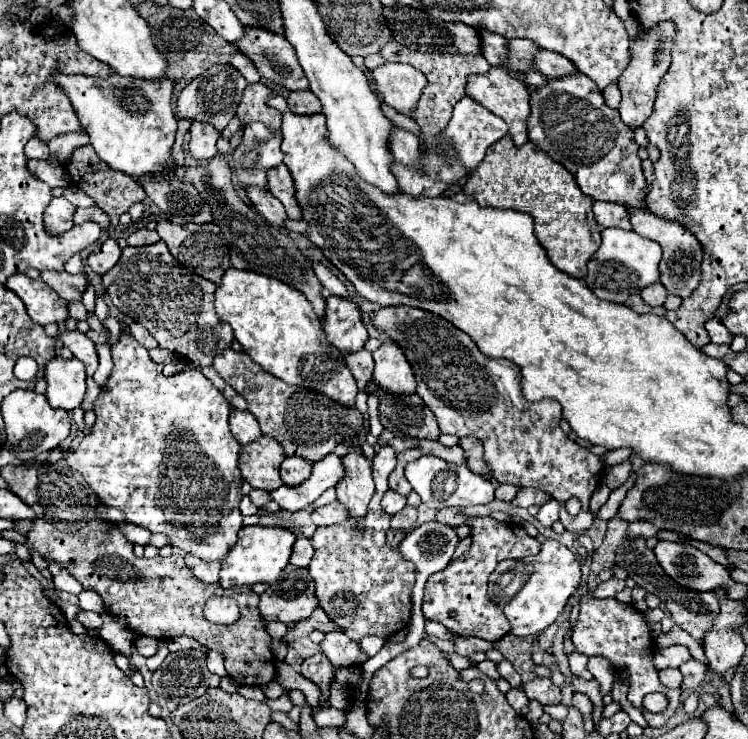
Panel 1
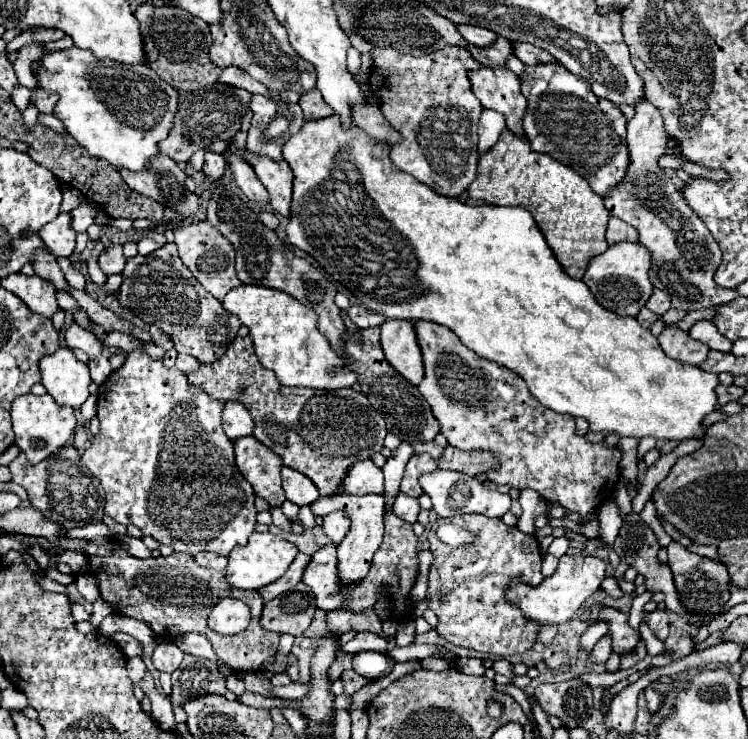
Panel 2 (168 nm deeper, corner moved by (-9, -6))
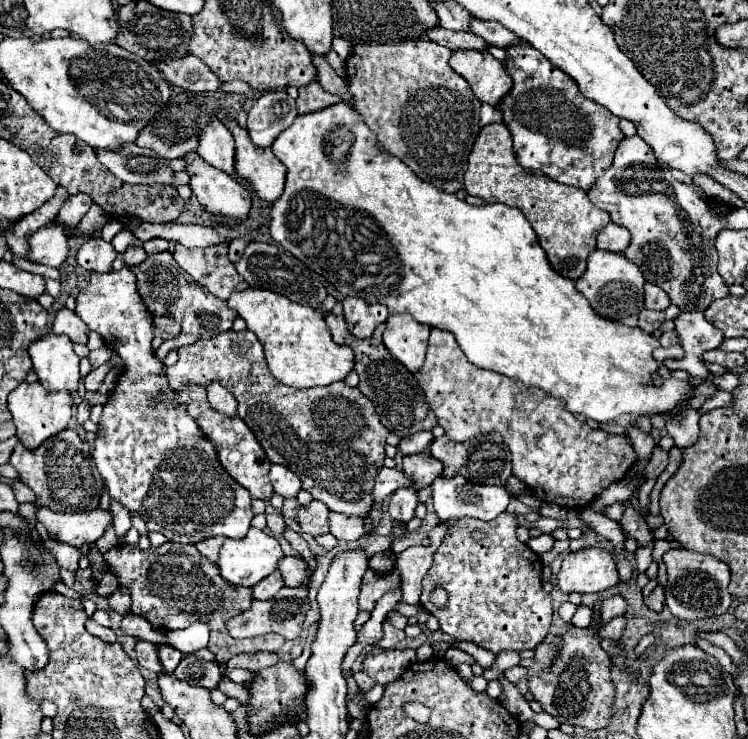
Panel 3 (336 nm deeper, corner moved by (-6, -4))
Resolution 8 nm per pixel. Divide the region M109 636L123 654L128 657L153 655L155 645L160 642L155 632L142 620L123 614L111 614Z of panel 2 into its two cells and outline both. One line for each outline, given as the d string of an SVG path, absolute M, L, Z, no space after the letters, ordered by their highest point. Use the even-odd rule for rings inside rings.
M111 614L111 628L109 629L109 635L113 635L114 632L123 632L133 636L142 648L142 656L152 656L155 645L160 642L146 622L123 616L123 614Z
M114 632L113 635L109 636L111 637L112 642L115 642L115 645L121 649L125 656L133 657L143 655L139 642L133 638L133 636L129 636L123 632Z

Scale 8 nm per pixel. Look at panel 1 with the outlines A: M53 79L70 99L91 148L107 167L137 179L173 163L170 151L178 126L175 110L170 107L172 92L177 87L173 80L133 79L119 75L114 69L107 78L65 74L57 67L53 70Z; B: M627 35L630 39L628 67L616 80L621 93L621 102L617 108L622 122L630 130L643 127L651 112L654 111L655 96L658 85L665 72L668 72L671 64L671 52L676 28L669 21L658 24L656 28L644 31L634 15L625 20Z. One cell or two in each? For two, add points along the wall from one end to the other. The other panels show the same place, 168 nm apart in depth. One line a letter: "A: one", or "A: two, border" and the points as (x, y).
A: one
B: one

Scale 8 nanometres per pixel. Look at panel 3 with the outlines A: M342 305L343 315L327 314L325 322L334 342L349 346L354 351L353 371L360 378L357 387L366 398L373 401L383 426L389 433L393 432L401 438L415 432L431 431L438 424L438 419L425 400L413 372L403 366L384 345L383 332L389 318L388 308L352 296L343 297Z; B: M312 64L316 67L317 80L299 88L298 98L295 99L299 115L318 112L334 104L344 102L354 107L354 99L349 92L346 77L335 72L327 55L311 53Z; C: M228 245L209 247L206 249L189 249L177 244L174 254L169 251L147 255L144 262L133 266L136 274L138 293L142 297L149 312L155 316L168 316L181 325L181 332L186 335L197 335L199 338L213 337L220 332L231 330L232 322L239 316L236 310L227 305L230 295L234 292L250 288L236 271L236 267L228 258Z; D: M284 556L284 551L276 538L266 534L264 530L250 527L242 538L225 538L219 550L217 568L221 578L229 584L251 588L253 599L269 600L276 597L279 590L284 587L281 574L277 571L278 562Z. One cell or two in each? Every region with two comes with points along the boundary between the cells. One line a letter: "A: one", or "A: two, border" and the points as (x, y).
A: two, border (343, 314), (347, 329), (357, 338), (370, 338), (375, 329), (384, 323)
B: two, border (317, 80), (325, 89), (336, 93), (343, 101)
C: two, border (173, 254), (173, 259), (191, 278), (217, 297), (226, 301)
D: two, border (276, 571), (272, 571), (250, 587)

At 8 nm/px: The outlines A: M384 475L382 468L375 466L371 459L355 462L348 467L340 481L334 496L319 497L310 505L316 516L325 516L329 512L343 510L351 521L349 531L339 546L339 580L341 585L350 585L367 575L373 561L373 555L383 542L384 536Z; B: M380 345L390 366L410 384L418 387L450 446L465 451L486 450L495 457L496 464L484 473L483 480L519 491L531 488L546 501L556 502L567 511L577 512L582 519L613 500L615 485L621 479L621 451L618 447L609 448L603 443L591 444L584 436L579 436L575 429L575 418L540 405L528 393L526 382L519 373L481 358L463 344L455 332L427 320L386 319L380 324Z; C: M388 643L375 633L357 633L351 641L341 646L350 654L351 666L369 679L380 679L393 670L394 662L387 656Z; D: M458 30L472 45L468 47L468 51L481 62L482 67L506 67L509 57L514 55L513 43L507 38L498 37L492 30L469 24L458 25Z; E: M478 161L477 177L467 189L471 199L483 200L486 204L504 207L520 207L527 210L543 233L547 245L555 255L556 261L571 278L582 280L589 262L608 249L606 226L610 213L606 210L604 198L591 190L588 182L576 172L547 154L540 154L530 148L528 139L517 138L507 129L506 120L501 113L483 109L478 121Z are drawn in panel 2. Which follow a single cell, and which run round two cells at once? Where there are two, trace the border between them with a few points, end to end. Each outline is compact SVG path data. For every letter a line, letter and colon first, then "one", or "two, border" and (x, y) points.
A: two, border (335, 494), (375, 492), (381, 495)
B: two, border (413, 321), (412, 328), (421, 353), (423, 365), (423, 377), (418, 386)
C: two, border (385, 653), (368, 649), (355, 651), (350, 654)
D: two, border (497, 36), (494, 42), (485, 48), (479, 48), (476, 45), (472, 46)
E: two, border (506, 129), (500, 134), (497, 141), (480, 155)

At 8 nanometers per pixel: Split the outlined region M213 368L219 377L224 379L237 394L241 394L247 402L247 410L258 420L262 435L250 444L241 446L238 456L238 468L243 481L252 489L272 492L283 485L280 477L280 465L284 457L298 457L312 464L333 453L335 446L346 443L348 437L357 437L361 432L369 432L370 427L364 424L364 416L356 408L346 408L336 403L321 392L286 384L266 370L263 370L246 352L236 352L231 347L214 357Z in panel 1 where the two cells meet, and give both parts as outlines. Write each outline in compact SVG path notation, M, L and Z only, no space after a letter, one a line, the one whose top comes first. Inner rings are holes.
M231 347L214 357L213 368L219 377L224 379L237 394L247 402L247 410L258 420L262 435L270 436L282 446L285 457L298 457L312 464L333 453L335 446L346 443L348 437L357 437L361 432L369 432L370 427L364 424L364 416L356 408L346 408L336 403L321 392L286 384L266 370L263 370L246 352L236 352Z
M261 435L257 440L241 446L238 468L243 481L252 489L272 492L283 485L280 465L284 460L282 446L270 436Z

